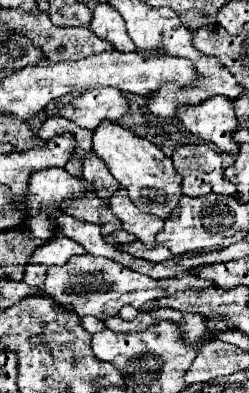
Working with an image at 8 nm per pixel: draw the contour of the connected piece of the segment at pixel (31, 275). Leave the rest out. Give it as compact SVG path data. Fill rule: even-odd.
M27 265L25 269L25 283L31 285L31 287L43 287L45 283L45 273L47 273L47 267L45 265Z

